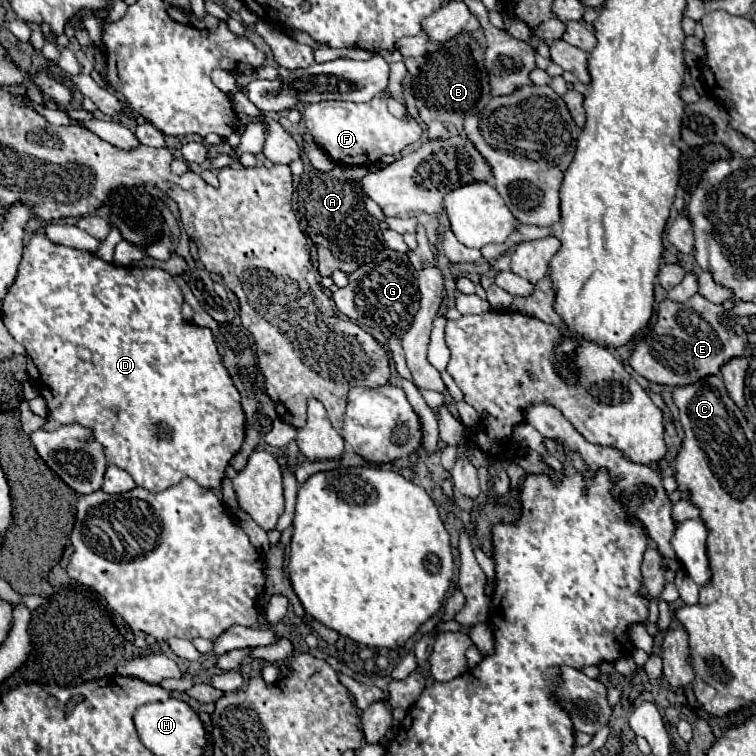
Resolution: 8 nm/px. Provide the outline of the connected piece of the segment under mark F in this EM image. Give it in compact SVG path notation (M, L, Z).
M372 98L370 102L356 104L344 100L326 100L306 104L304 110L306 130L314 136L314 142L340 164L374 164L386 154L398 154L422 136L422 126L414 116L396 118L388 112L384 98Z

